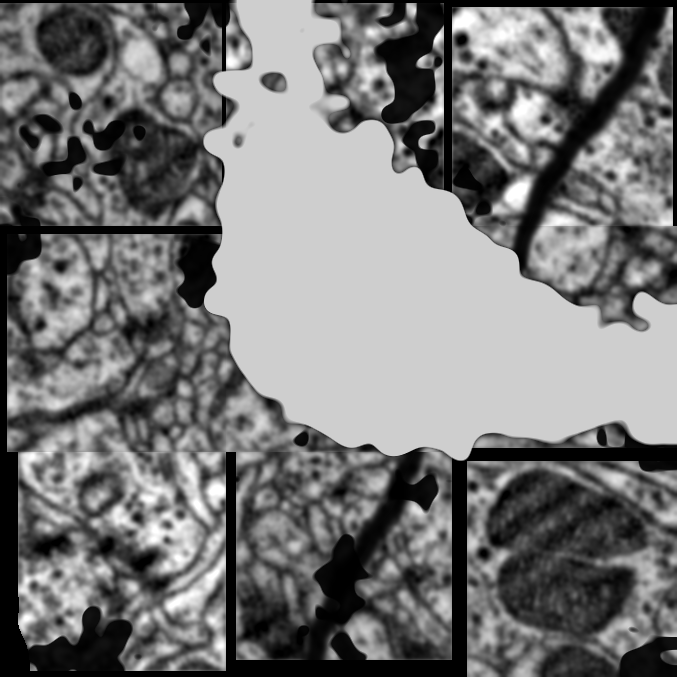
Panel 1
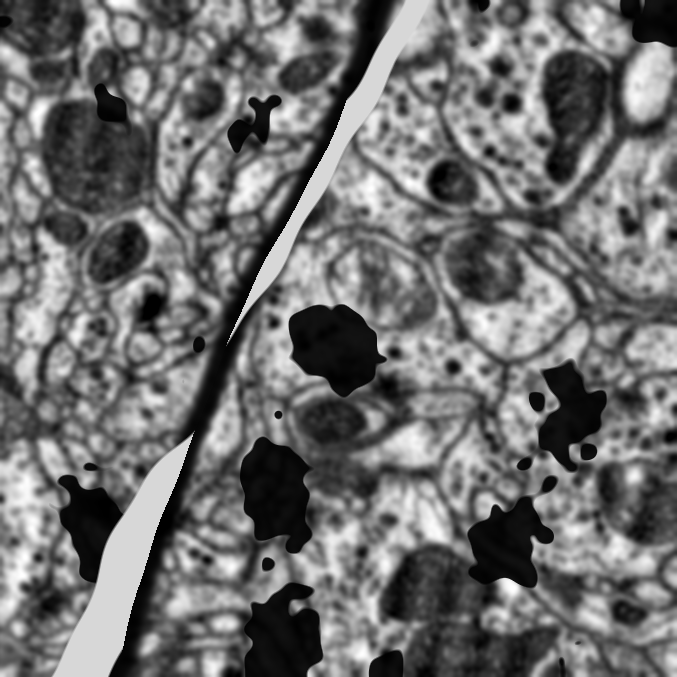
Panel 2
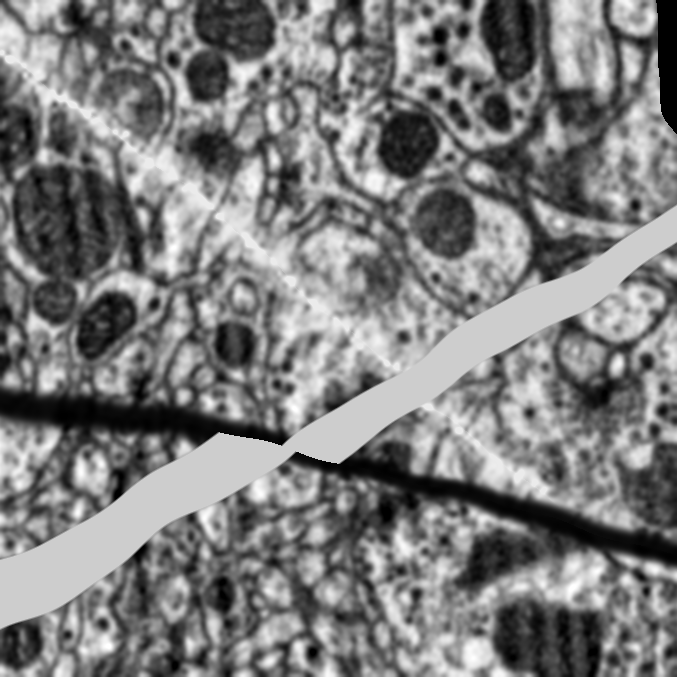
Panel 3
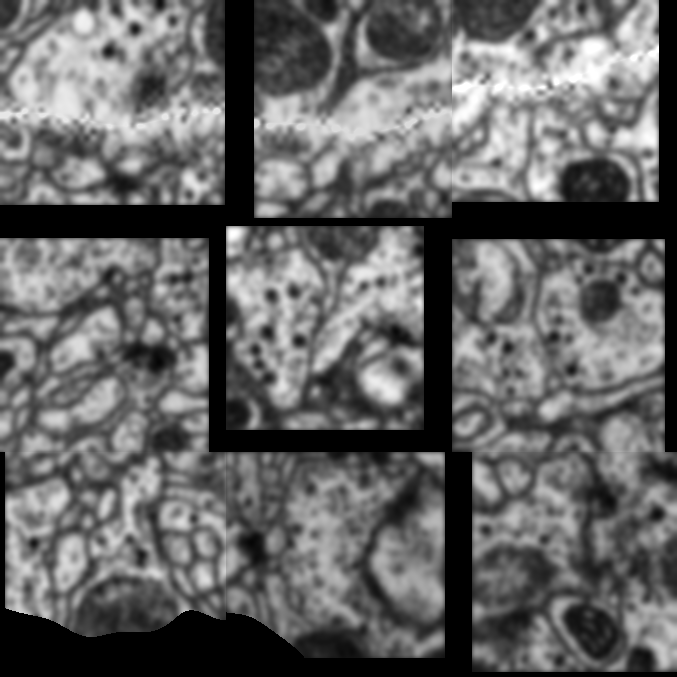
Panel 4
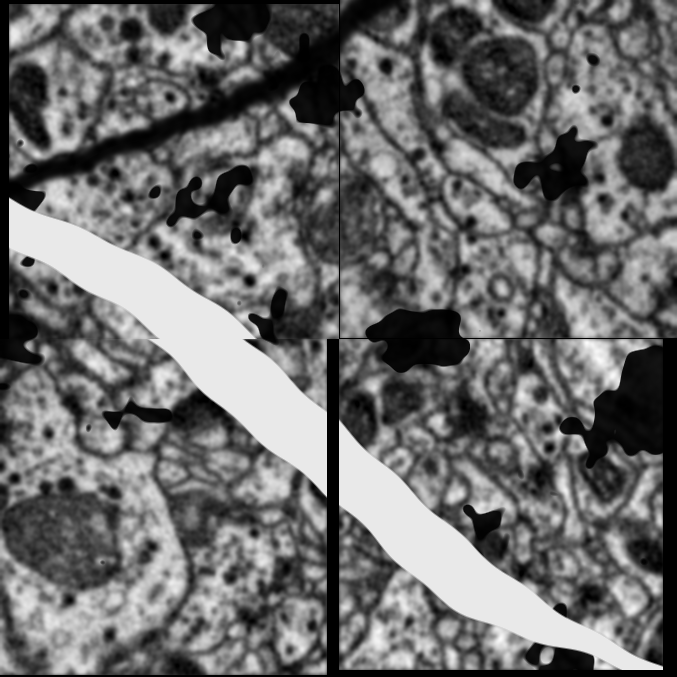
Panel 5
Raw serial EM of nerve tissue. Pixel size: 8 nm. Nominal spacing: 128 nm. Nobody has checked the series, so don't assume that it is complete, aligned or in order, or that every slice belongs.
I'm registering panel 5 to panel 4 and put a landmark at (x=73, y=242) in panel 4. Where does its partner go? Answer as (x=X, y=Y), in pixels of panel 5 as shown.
(x=600, y=328)

